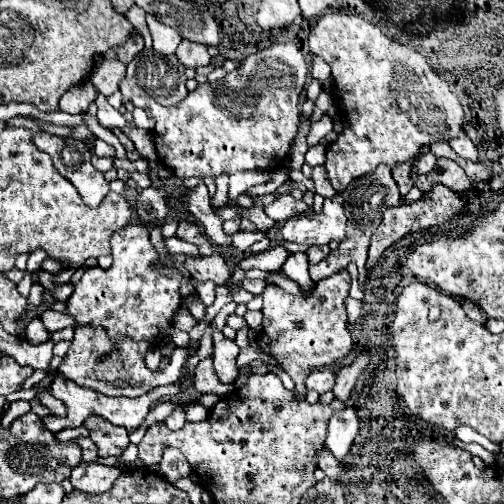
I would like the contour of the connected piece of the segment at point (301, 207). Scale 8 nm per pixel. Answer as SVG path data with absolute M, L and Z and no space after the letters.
M282 194L278 196L270 206L264 208L264 212L274 220L274 222L284 222L290 220L290 216L300 216L308 210L304 200L292 198L292 194Z

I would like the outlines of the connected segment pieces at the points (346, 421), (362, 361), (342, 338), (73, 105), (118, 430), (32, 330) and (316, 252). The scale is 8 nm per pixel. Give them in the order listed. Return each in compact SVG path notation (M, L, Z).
M346 406L342 412L338 412L330 418L328 450L338 460L342 460L350 452L354 438L358 436L358 426L360 426L360 422L358 422L356 410L352 406Z
M362 354L362 356L358 356L358 360L352 366L346 366L336 372L336 384L334 384L332 392L340 402L346 402L350 398L350 392L356 384L356 378L366 368L366 364L368 364L368 356Z
M346 268L338 270L336 274L320 280L316 284L316 290L312 292L312 296L308 298L298 298L294 294L288 294L284 292L280 286L266 286L266 290L262 292L264 296L264 308L262 308L262 314L264 314L264 320L262 320L262 330L258 332L258 346L266 348L264 352L274 358L276 362L280 362L280 366L290 374L290 378L294 380L296 384L296 390L294 390L294 398L296 400L304 400L306 398L306 376L312 372L312 370L318 370L322 366L330 366L334 362L338 362L340 358L346 358L350 354L350 350L354 348L354 340L348 332L348 320L346 320L346 304L344 300L348 298L348 290L350 290L350 274Z
M78 82L66 90L66 94L60 98L60 110L68 114L80 114L86 112L90 102L94 102L98 96L98 90L88 82Z
M90 414L84 420L84 426L90 430L90 440L96 444L98 456L120 456L130 444L128 430L124 426L110 424L102 416Z
M34 318L26 328L26 342L28 344L40 344L40 342L46 342L48 338L50 338L50 332L42 324L42 320Z
M310 246L306 254L308 254L310 264L318 264L322 258L326 258L326 256L328 256L328 252L330 252L330 248L328 248L328 246Z

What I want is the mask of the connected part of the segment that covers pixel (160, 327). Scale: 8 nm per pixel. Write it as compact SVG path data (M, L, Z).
M128 224L119 232L116 232L111 240L110 246L112 249L111 255L114 258L113 263L108 270L102 270L100 266L92 266L86 268L80 282L74 286L72 296L66 300L66 312L72 314L76 318L78 324L92 324L92 326L104 326L108 330L108 334L114 340L122 340L122 336L130 336L134 340L146 340L146 338L164 338L166 328L172 324L172 316L174 310L180 306L180 282L188 280L190 274L184 270L182 262L184 262L184 254L172 256L176 268L170 270L166 268L166 272L158 272L152 268L152 262L162 258L158 256L158 252L154 250L154 246L150 244L148 238L148 228L142 224Z

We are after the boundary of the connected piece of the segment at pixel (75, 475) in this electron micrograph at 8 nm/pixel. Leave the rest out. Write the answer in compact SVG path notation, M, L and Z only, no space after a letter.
M82 460L76 468L72 468L70 482L76 490L82 492L106 492L112 488L120 472L122 468L118 466L104 466L104 464Z

